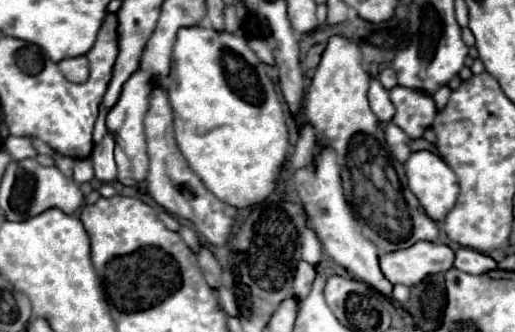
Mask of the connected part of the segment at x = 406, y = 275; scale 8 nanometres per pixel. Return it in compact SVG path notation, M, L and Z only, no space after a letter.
M419 241L409 249L399 249L395 253L387 253L379 257L381 271L391 283L401 285L417 285L427 275L443 273L453 267L455 251L443 243Z

